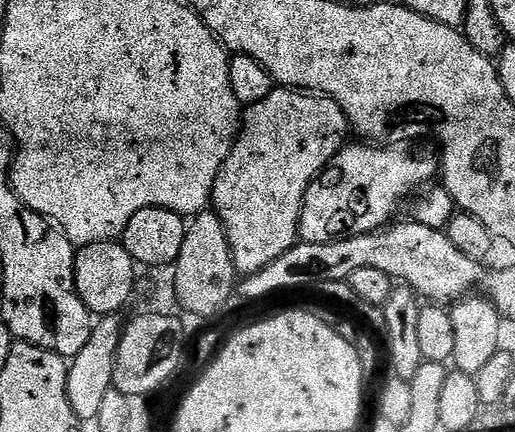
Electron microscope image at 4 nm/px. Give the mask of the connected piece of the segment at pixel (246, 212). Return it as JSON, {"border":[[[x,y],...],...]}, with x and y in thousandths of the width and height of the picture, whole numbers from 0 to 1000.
{"border":[[[536,199],[509,236],[487,243],[472,262],[470,294],[416,421],[408,470],[439,532],[460,632],[509,625],[579,563],[583,488],[594,440],[670,340],[674,315],[680,315],[680,289],[672,264],[656,236],[627,218]]]}

